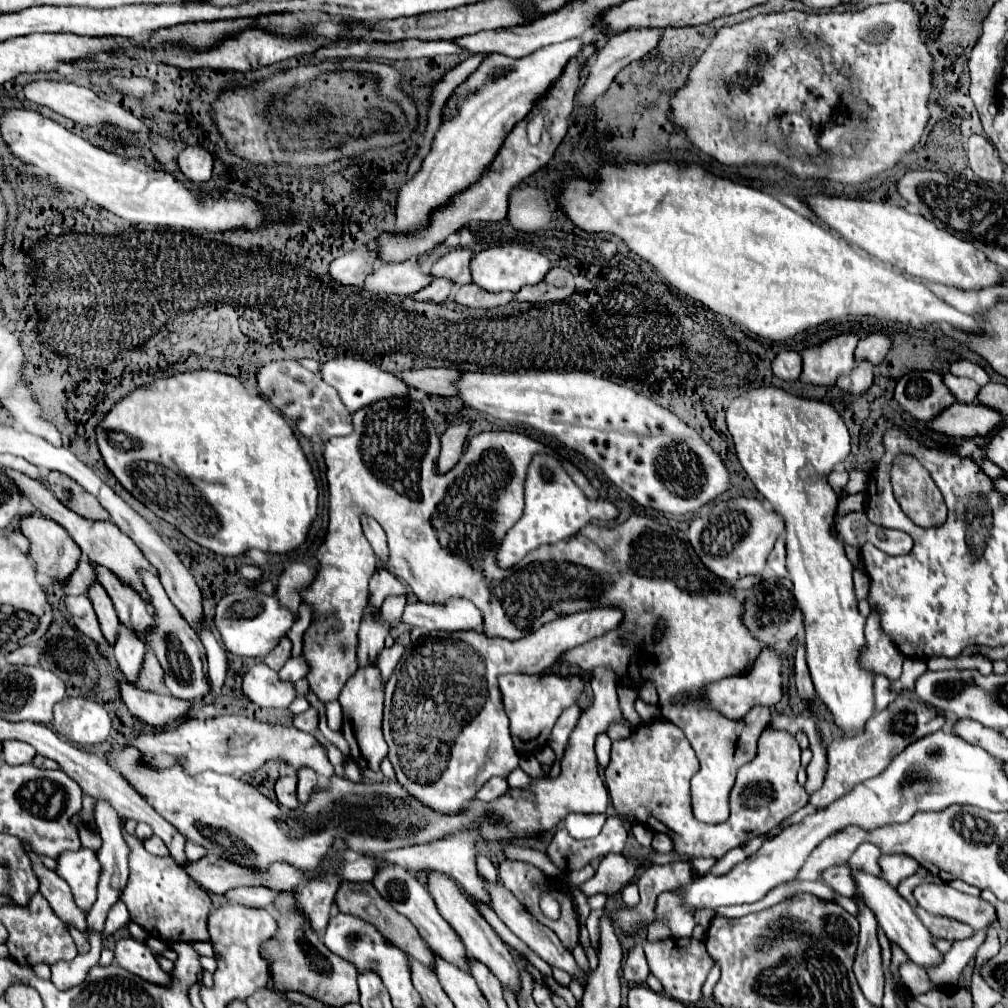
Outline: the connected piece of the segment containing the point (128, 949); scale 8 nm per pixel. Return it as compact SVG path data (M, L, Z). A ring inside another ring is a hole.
M122 938L116 942L114 948L116 962L124 970L152 982L152 984L168 984L168 974L158 966L154 954L146 948L146 944L134 940L134 938Z

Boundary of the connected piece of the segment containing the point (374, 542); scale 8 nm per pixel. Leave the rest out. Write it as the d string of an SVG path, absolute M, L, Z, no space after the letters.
M362 516L362 528L364 528L364 534L366 534L370 546L374 548L374 554L378 556L378 560L380 560L382 566L386 568L388 562L390 562L386 532L384 532L382 526L380 526L374 518L370 518L370 516Z

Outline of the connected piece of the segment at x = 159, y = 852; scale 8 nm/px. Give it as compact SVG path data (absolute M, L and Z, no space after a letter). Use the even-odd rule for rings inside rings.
M150 836L148 840L144 840L144 848L150 852L150 854L156 854L156 856L168 856L170 852L166 850L166 844L158 838L158 836Z

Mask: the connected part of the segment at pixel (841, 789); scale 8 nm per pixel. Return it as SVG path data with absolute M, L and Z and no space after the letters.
M898 698L894 700L886 710L874 714L862 732L850 734L842 740L832 740L828 746L828 768L826 768L826 780L818 792L812 794L810 804L826 808L830 802L836 802L842 798L842 794L848 794L856 784L878 776L886 770L886 766L900 754L910 742L916 742L918 738L932 734L944 726L946 718L938 714L930 706L922 706L916 700Z

